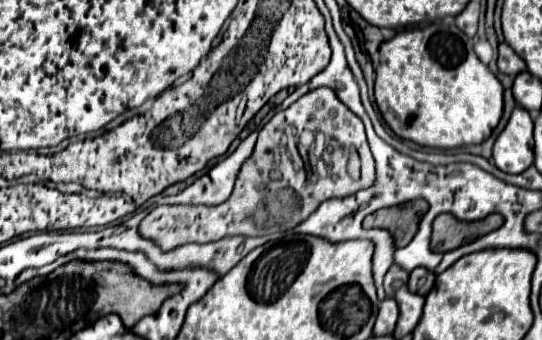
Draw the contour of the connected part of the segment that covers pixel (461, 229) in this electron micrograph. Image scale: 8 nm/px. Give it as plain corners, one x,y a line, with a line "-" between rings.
441,214
433,222
433,234
431,234
431,248
435,252
449,252
455,250
479,236
485,236
487,232
499,228
503,224
501,214
489,214
483,220
475,222
463,222
455,218
453,214

